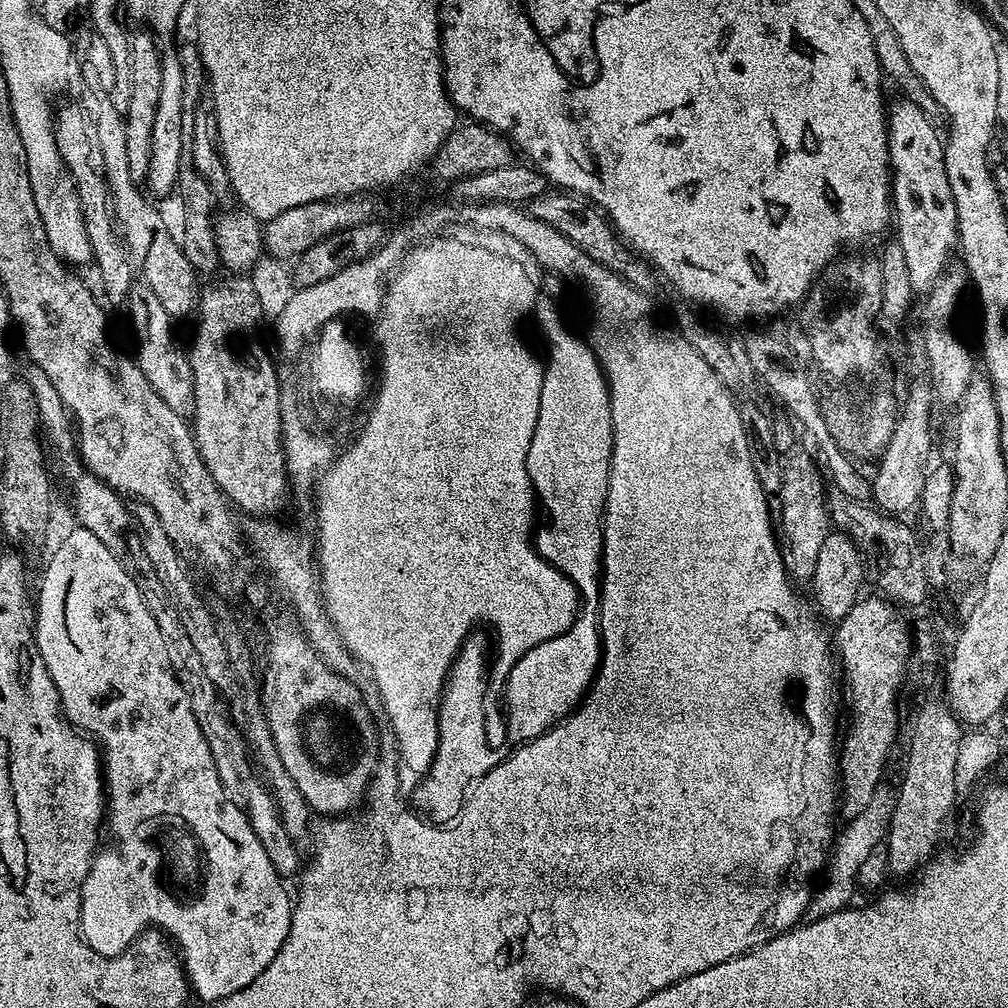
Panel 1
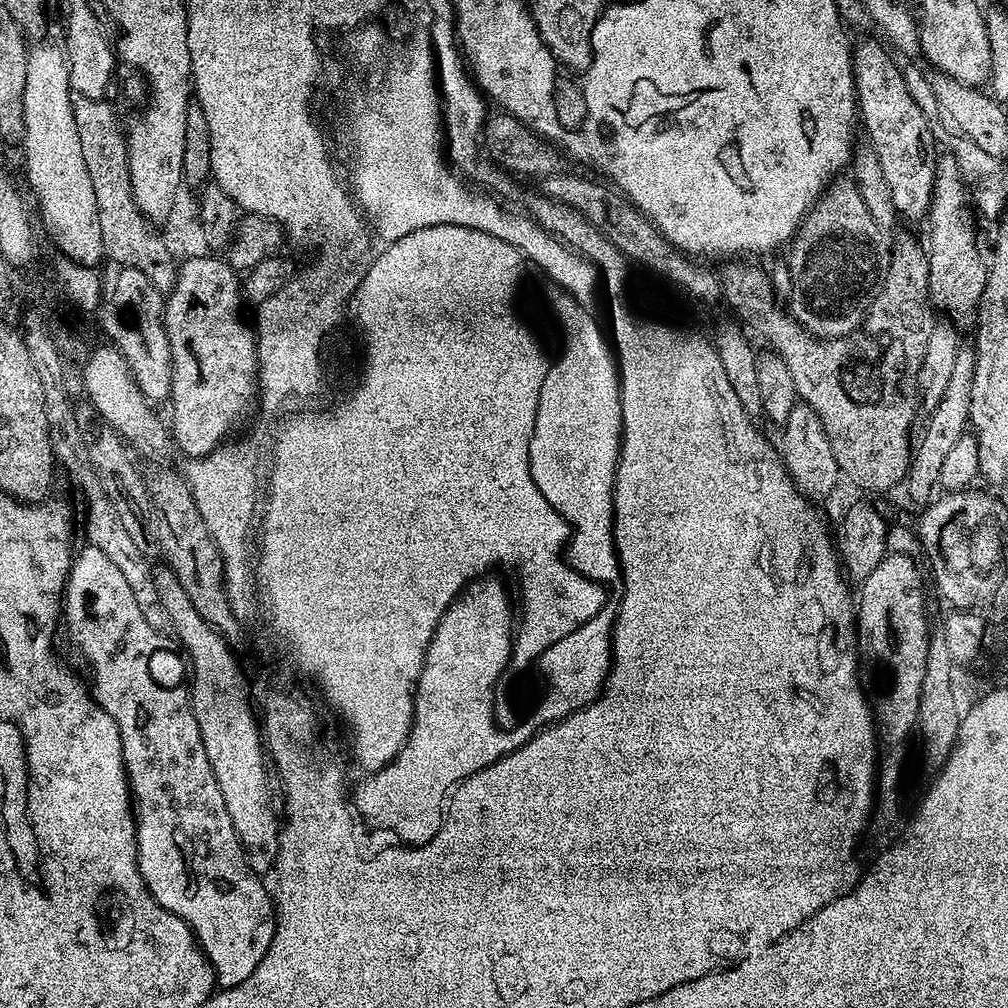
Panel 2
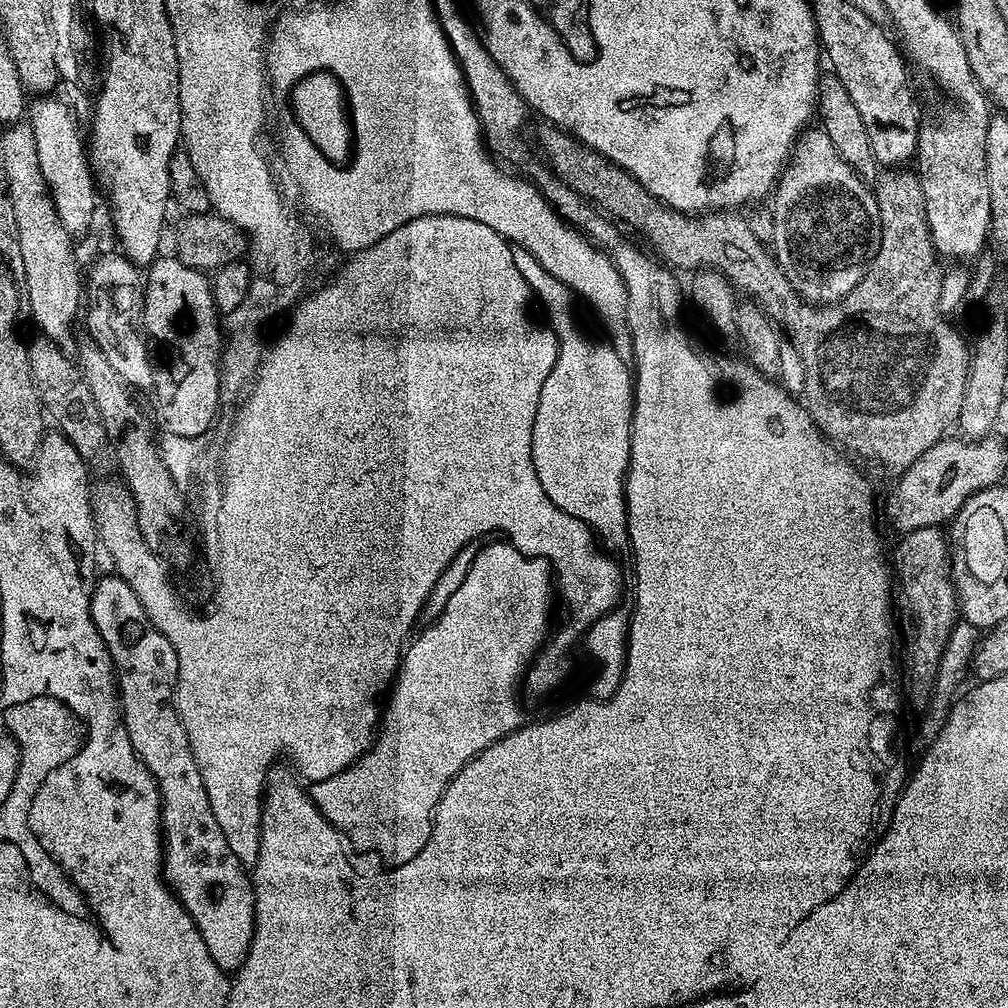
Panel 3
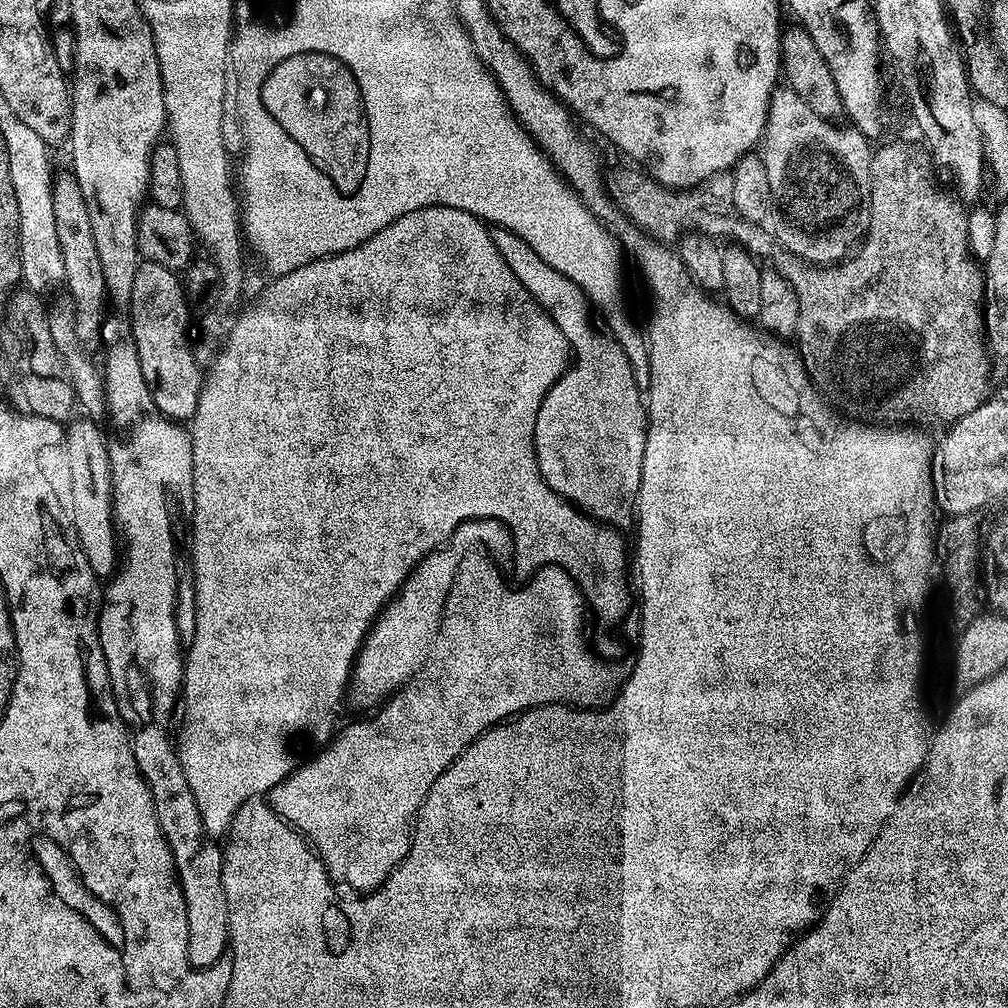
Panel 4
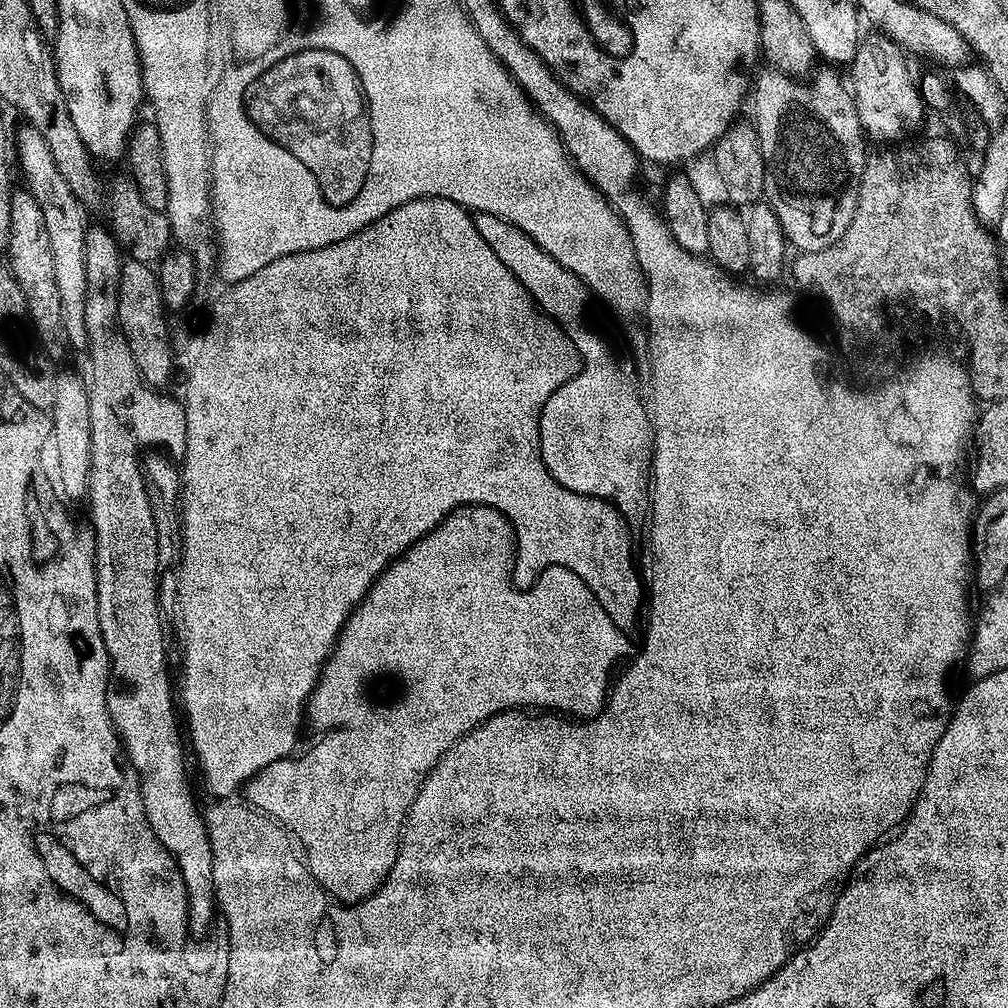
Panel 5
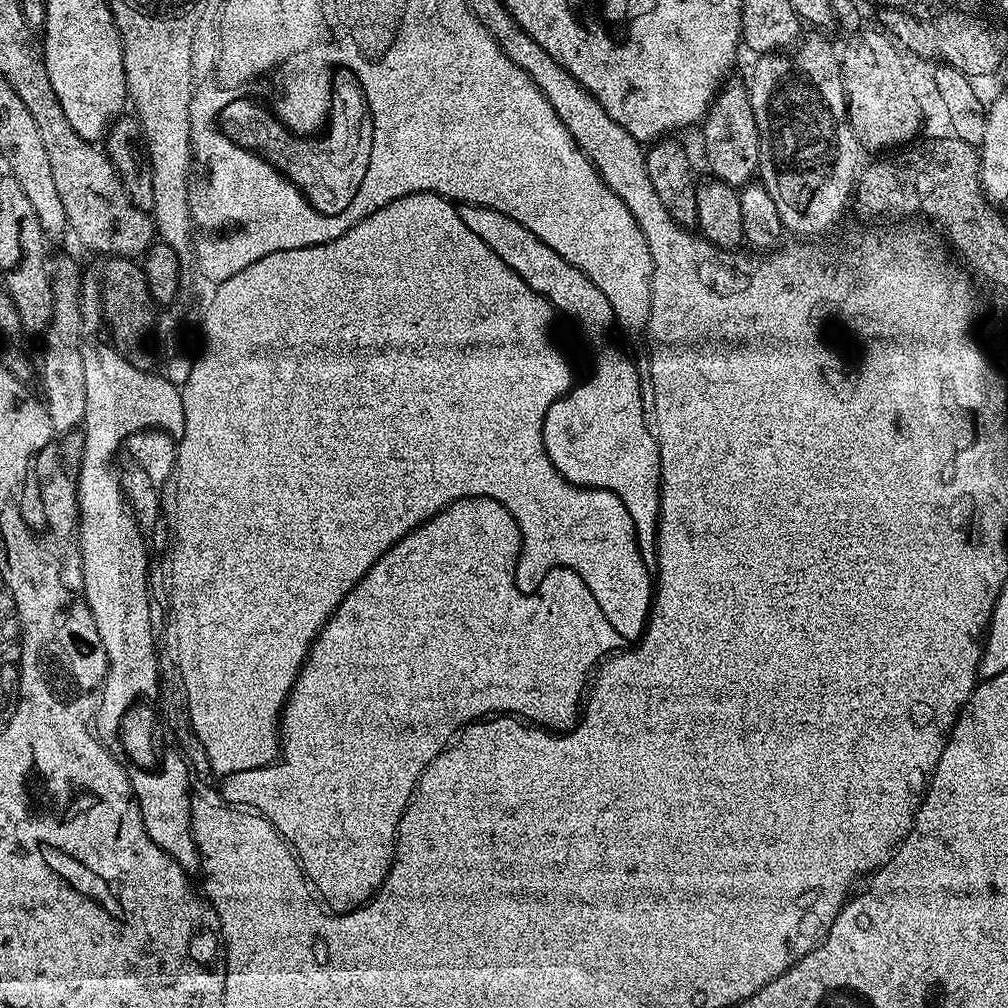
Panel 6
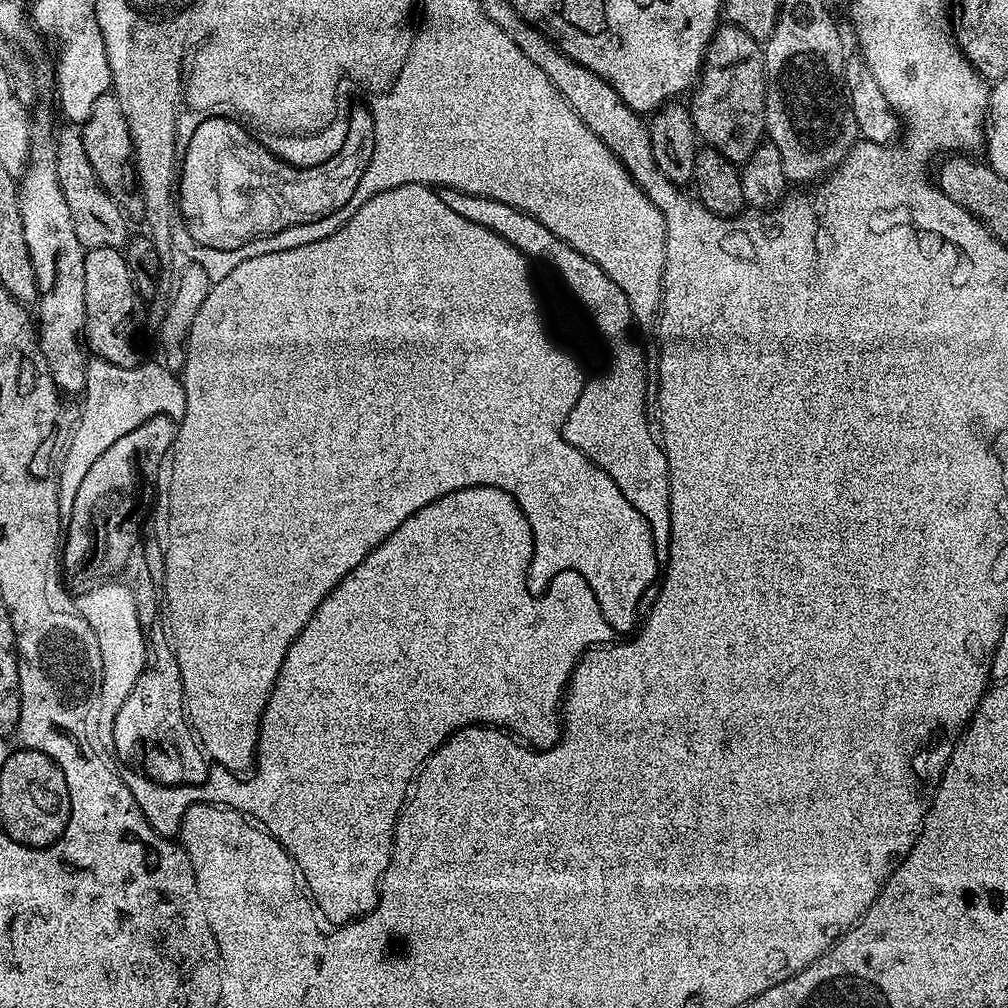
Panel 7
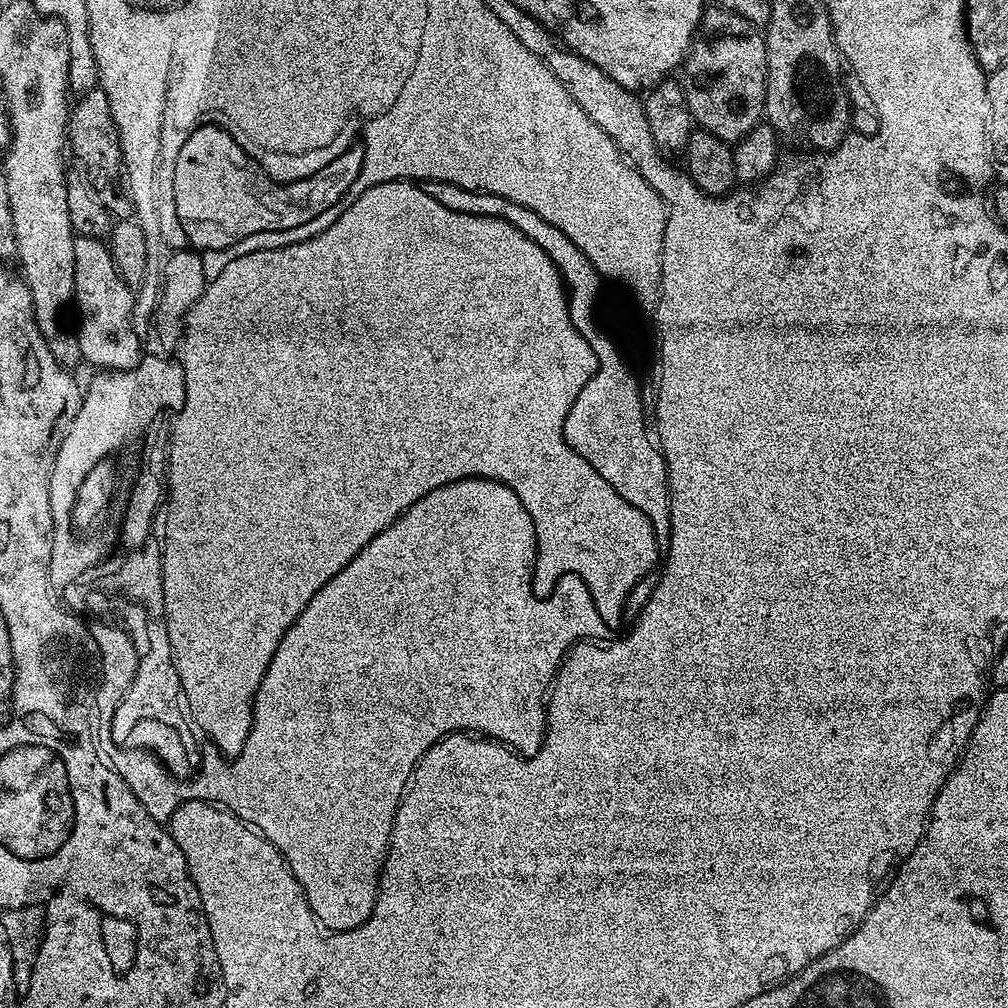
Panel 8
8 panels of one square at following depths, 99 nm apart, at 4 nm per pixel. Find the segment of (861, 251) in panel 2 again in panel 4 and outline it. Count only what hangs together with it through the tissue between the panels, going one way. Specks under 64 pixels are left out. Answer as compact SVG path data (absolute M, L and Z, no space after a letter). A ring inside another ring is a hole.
M780 90L773 95L768 106L768 121L764 124L762 159L770 182L770 196L781 214L774 227L775 239L787 252L793 252L798 259L812 266L831 266L851 257L868 230L873 149L867 136L851 126L840 126L814 114L799 94L791 90Z

